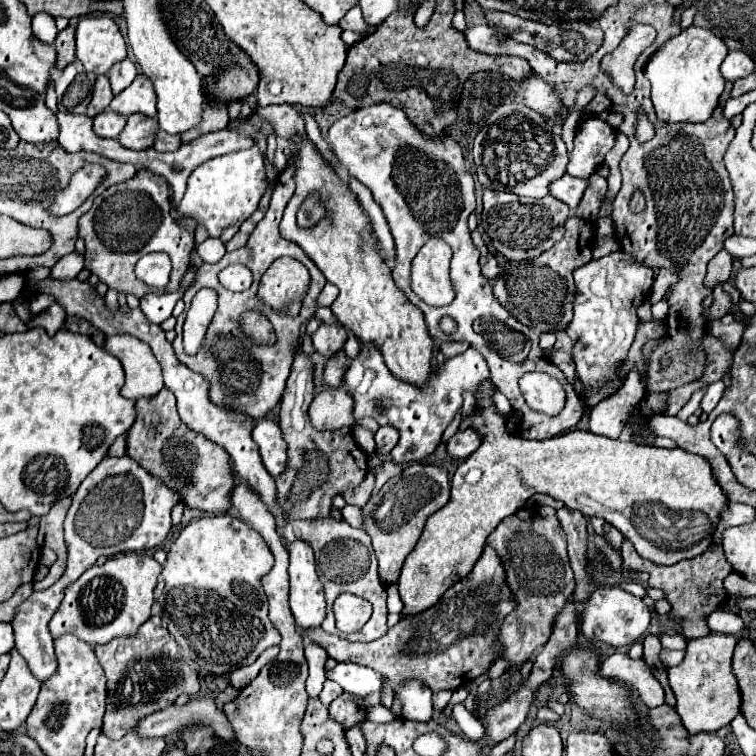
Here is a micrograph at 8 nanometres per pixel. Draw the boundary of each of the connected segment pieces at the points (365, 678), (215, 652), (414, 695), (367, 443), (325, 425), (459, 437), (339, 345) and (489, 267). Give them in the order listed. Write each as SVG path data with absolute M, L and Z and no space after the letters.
M337 663L331 669L329 679L339 683L347 693L353 693L359 697L367 697L375 691L381 691L383 687L383 677L377 671L355 663Z
M201 517L199 521L189 523L179 533L163 565L165 591L157 601L163 609L163 623L191 661L195 661L209 673L223 675L255 663L255 659L267 647L279 643L279 633L267 617L265 591L261 585L261 577L265 577L271 567L273 555L269 553L269 547L265 545L263 537L257 531L249 529L249 525L243 523L239 517Z
M407 681L405 685L395 685L393 689L397 697L401 697L403 701L401 717L415 719L421 723L429 723L429 719L433 719L433 691L429 687L421 685L419 681Z
M355 425L353 427L353 439L355 443L367 453L367 455L373 455L375 453L375 437L369 429L365 429L363 425Z
M343 387L317 393L309 407L309 417L317 431L353 427L357 423L353 417L353 397Z
M465 429L465 431L457 431L449 439L447 451L455 459L467 459L475 449L479 448L481 443L481 436L476 431L473 431L473 429Z
M321 325L313 333L313 347L323 357L331 357L339 349L343 349L345 341L347 341L347 329L339 325Z
M473 231L473 241L477 243L477 249L481 251L481 271L483 271L483 275L487 277L487 279L493 279L493 277L497 277L499 273L501 273L501 269L499 269L499 265L497 265L497 259L489 253L489 249L487 249L487 245L485 245L485 241L483 241L483 237L481 237L481 233L479 231Z

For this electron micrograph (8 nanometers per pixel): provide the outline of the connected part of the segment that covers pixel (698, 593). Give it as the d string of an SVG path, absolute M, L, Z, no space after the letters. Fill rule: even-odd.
M623 539L621 555L623 555L625 567L649 573L649 587L657 587L657 589L665 591L665 599L671 603L669 619L673 619L681 625L681 633L685 635L685 639L699 639L699 637L711 633L707 627L707 617L713 611L721 611L727 605L729 597L723 587L723 579L733 571L731 565L725 561L721 545L711 543L709 549L705 553L701 553L699 557L685 559L685 561L679 561L669 567L661 567L661 565L655 565L647 559L639 557L639 553L633 549L629 539Z

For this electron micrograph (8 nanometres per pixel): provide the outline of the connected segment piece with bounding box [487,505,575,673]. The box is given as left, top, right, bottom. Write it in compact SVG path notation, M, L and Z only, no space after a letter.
M527 505L505 517L487 537L487 545L499 553L499 559L505 565L513 599L517 599L515 613L505 617L501 623L501 633L497 635L497 641L501 641L501 657L509 661L505 673L519 669L539 647L545 645L555 615L565 607L575 589L575 579L567 557L565 531L561 529L555 513L557 511L553 507Z

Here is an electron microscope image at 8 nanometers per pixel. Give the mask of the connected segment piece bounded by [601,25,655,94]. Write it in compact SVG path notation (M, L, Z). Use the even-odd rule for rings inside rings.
M633 25L617 49L603 57L601 69L625 94L630 94L634 89L636 80L634 65L637 57L653 41L655 41L655 31L651 25Z

